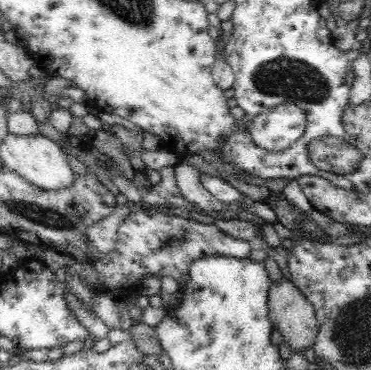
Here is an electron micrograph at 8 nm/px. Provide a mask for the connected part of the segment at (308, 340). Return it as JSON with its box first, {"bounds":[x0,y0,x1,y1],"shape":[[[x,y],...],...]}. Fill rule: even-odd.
{"bounds":[268,280,318,354],"shape":[[[287,280],[271,284],[268,296],[269,318],[283,335],[291,354],[303,353],[314,346],[318,320],[313,305]]]}

